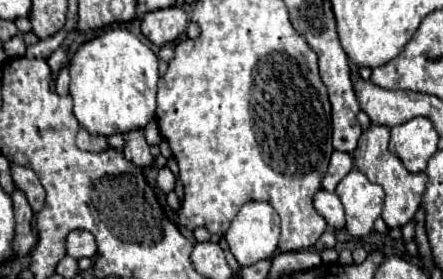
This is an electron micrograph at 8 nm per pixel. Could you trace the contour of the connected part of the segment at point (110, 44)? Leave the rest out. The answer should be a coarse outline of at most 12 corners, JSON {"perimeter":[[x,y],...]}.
{"perimeter":[[111,27],[69,63],[73,113],[109,137],[153,121],[159,57]]}

